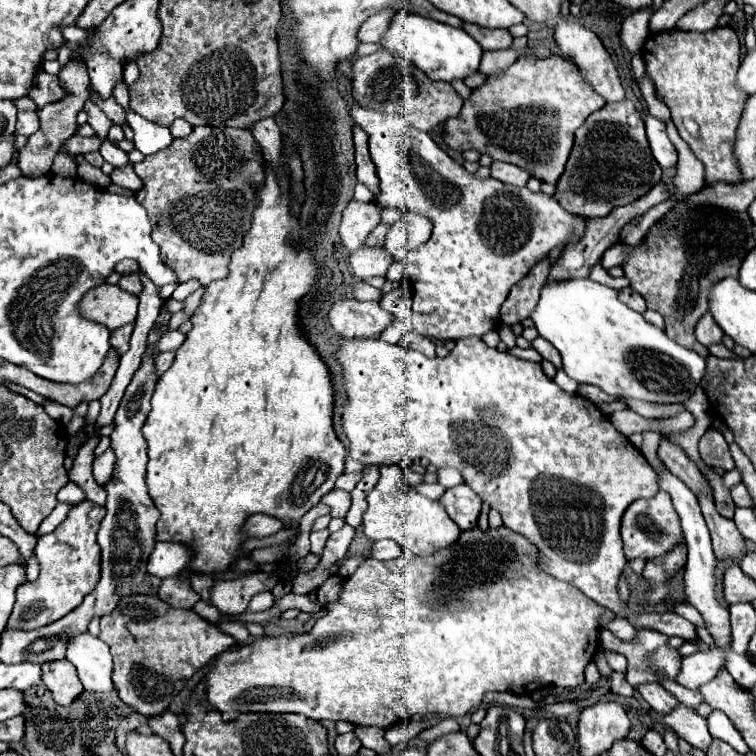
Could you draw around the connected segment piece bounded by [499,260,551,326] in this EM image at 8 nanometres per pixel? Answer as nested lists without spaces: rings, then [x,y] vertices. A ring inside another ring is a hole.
[[[541,260],[535,268],[531,268],[531,272],[523,280],[519,280],[519,284],[515,284],[515,288],[511,288],[511,296],[507,296],[503,308],[499,310],[501,324],[511,326],[523,322],[535,310],[539,292],[549,276],[549,268],[549,260]]]

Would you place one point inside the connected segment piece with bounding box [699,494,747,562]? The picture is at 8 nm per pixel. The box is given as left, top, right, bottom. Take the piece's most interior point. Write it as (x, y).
(728, 544)

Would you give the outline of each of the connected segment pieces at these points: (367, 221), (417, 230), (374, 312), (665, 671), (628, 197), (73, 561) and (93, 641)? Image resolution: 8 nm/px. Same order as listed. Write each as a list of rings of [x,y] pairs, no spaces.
[[[355,200],[349,202],[349,206],[343,212],[343,220],[339,224],[341,242],[347,246],[349,252],[355,252],[371,234],[371,230],[381,222],[379,212],[381,208],[373,202],[367,202],[367,204],[361,204]]]
[[[405,212],[387,232],[383,250],[391,254],[393,260],[403,258],[409,250],[419,248],[431,236],[431,222],[425,216]]]
[[[337,300],[329,310],[331,328],[345,338],[377,338],[389,324],[391,314],[379,302]]]
[[[601,628],[599,632],[599,640],[601,640],[601,646],[603,648],[611,648],[615,652],[625,652],[625,658],[629,662],[629,668],[627,668],[627,674],[625,674],[625,680],[635,688],[639,684],[645,684],[645,682],[659,682],[663,678],[669,678],[669,680],[675,680],[675,676],[679,674],[679,666],[681,666],[681,656],[675,648],[669,648],[667,646],[667,636],[665,634],[659,634],[655,630],[637,630],[637,636],[633,642],[621,642],[619,638],[615,638],[609,630]]]
[[[623,100],[619,104],[607,104],[605,108],[593,112],[585,120],[585,124],[577,128],[571,156],[565,164],[563,176],[557,180],[557,186],[555,186],[557,190],[553,198],[571,214],[577,214],[583,218],[601,218],[601,216],[607,216],[613,208],[645,196],[659,182],[661,182],[661,168],[649,150],[643,118],[631,100]]]
[[[83,500],[69,510],[67,518],[51,534],[45,534],[37,540],[35,554],[39,558],[41,574],[35,582],[25,582],[17,588],[17,602],[7,628],[35,630],[47,626],[75,610],[83,602],[87,592],[95,588],[101,572],[97,530],[103,516],[105,506],[99,506],[91,500]]]
[[[89,632],[73,636],[67,642],[65,658],[77,668],[79,680],[83,682],[85,690],[89,692],[113,690],[111,654],[107,644],[103,644],[99,638],[91,636]]]

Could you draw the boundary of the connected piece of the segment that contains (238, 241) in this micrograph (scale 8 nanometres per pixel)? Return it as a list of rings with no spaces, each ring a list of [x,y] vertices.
[[[195,126],[193,132],[187,138],[173,140],[165,150],[159,150],[153,156],[147,156],[143,162],[135,164],[135,174],[143,180],[143,188],[135,194],[137,200],[147,208],[149,222],[153,226],[153,240],[161,248],[161,258],[177,272],[179,282],[187,282],[191,278],[197,278],[203,286],[207,286],[213,280],[221,280],[229,274],[229,258],[233,250],[237,250],[243,244],[243,236],[247,234],[251,226],[251,216],[257,206],[257,188],[263,184],[263,156],[259,156],[259,144],[255,142],[251,130],[247,128],[213,128],[213,126]]]

